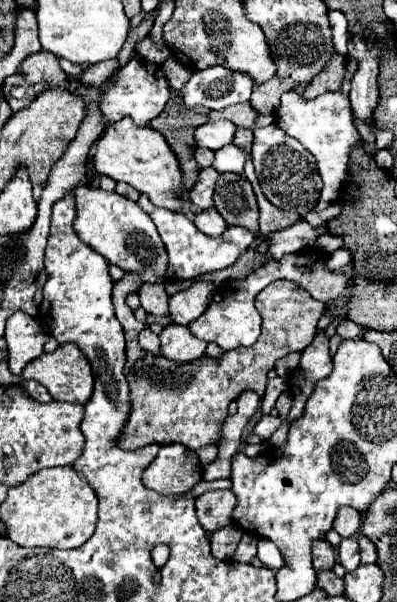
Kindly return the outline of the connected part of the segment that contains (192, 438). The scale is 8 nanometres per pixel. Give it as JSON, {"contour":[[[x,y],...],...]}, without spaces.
{"contour":[[[124,273],[124,277],[120,281],[114,281],[114,289],[112,289],[112,303],[114,303],[114,311],[116,317],[120,321],[120,325],[124,327],[124,335],[126,335],[126,365],[124,365],[124,375],[126,381],[130,385],[130,405],[132,405],[132,413],[124,425],[124,431],[120,433],[120,449],[124,451],[134,451],[138,447],[144,445],[164,445],[164,443],[182,443],[190,449],[200,449],[208,443],[218,443],[220,437],[220,423],[222,417],[228,415],[228,405],[232,399],[238,399],[238,395],[242,391],[256,391],[258,395],[264,395],[266,389],[266,373],[274,367],[274,363],[292,353],[292,351],[302,351],[304,347],[308,347],[316,335],[316,325],[318,319],[324,311],[324,303],[312,299],[312,295],[306,289],[296,287],[294,281],[288,279],[280,279],[270,283],[264,291],[260,291],[260,295],[256,297],[256,309],[262,315],[262,333],[258,337],[258,341],[252,347],[238,347],[232,351],[222,353],[220,357],[200,357],[196,361],[188,361],[188,363],[180,363],[180,361],[168,361],[162,355],[154,355],[154,353],[144,353],[144,349],[140,349],[138,345],[138,325],[142,325],[132,309],[126,305],[126,295],[136,291],[142,285],[140,277],[136,277],[136,273]]]}

